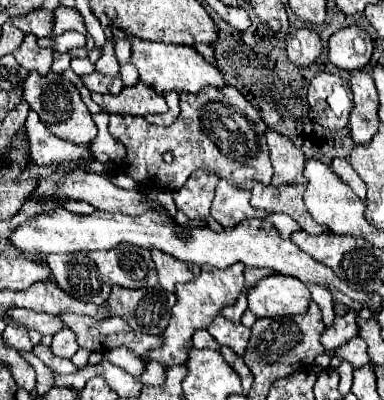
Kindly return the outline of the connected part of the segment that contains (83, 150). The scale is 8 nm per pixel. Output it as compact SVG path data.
M33 110L29 112L29 118L25 122L29 146L31 146L31 158L37 166L53 166L57 162L75 162L77 166L85 168L91 162L89 148L77 146L69 140L57 138L53 132L47 130L47 126L41 126L41 120Z

